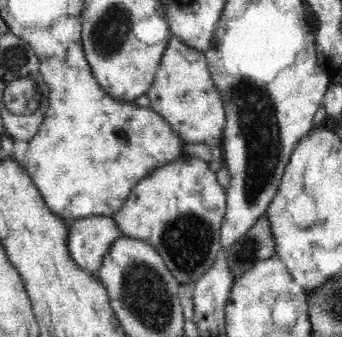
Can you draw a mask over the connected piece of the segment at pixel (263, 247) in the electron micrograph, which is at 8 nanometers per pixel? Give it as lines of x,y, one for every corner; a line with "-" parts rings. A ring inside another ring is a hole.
266,215
261,216
257,223
226,251
229,269
236,277
251,269
255,262
269,259
273,255
276,255
276,251

